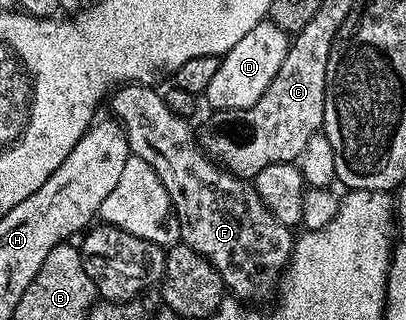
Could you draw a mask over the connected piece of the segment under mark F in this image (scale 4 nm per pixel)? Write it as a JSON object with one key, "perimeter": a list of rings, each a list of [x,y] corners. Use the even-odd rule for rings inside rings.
{"perimeter":[[[126,84],[112,91],[112,102],[112,117],[125,130],[130,155],[147,160],[155,168],[155,176],[163,180],[163,188],[167,188],[181,226],[180,241],[217,269],[232,297],[253,300],[249,298],[265,298],[272,290],[274,293],[293,254],[295,234],[267,212],[252,181],[237,177],[213,161],[202,150],[194,127],[192,130],[186,119],[167,108],[160,89]]]}

